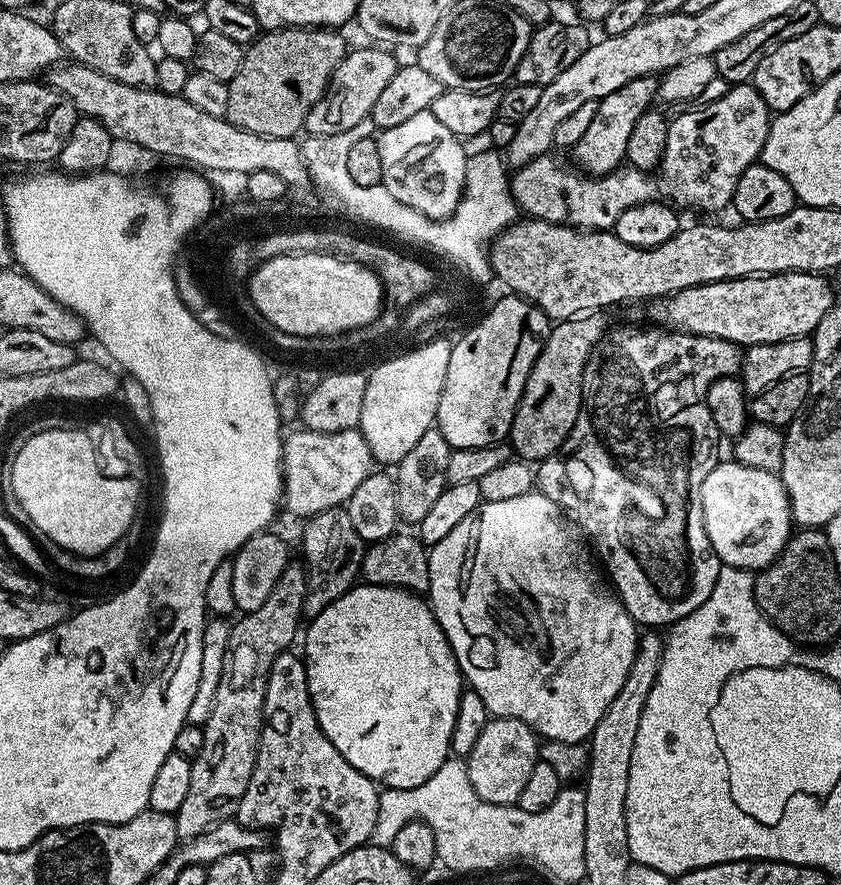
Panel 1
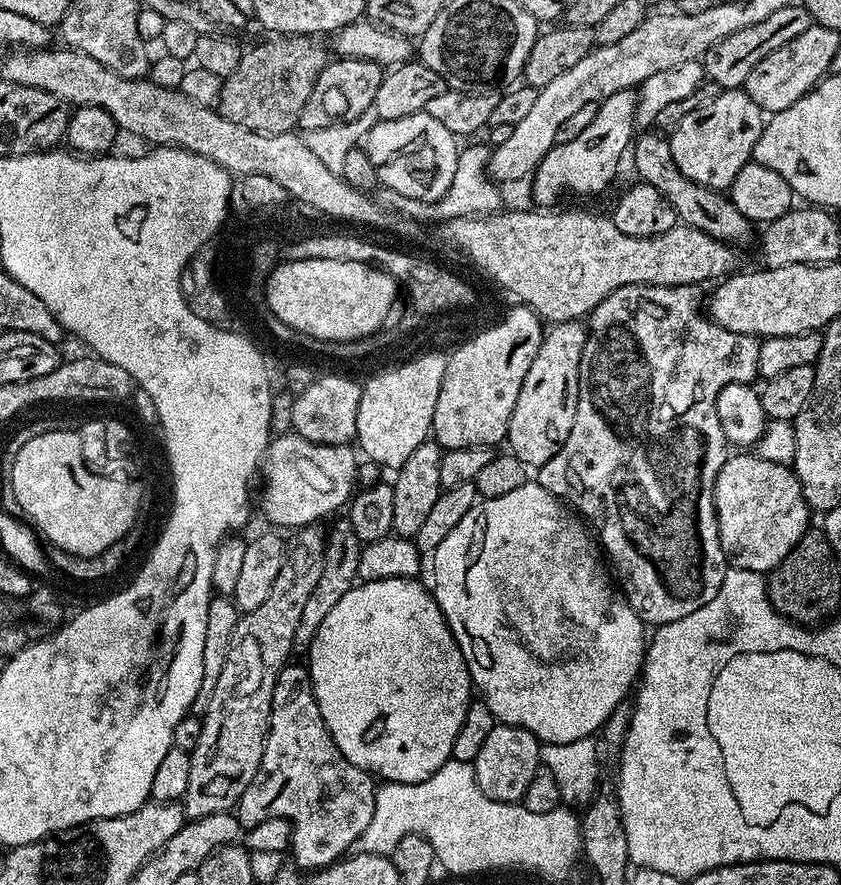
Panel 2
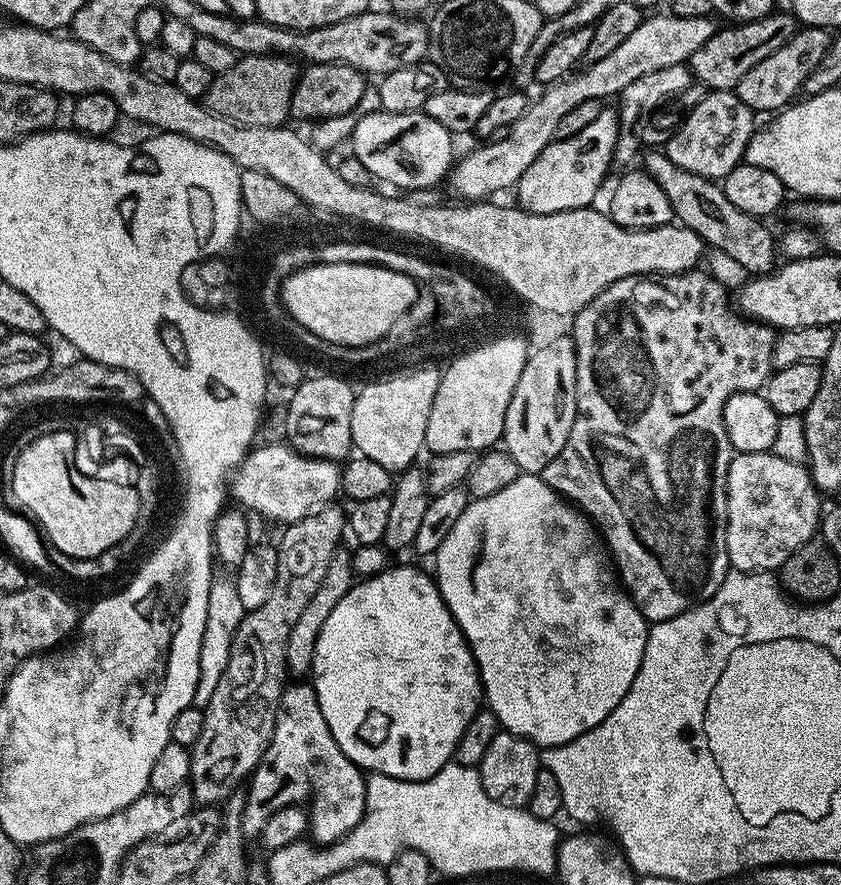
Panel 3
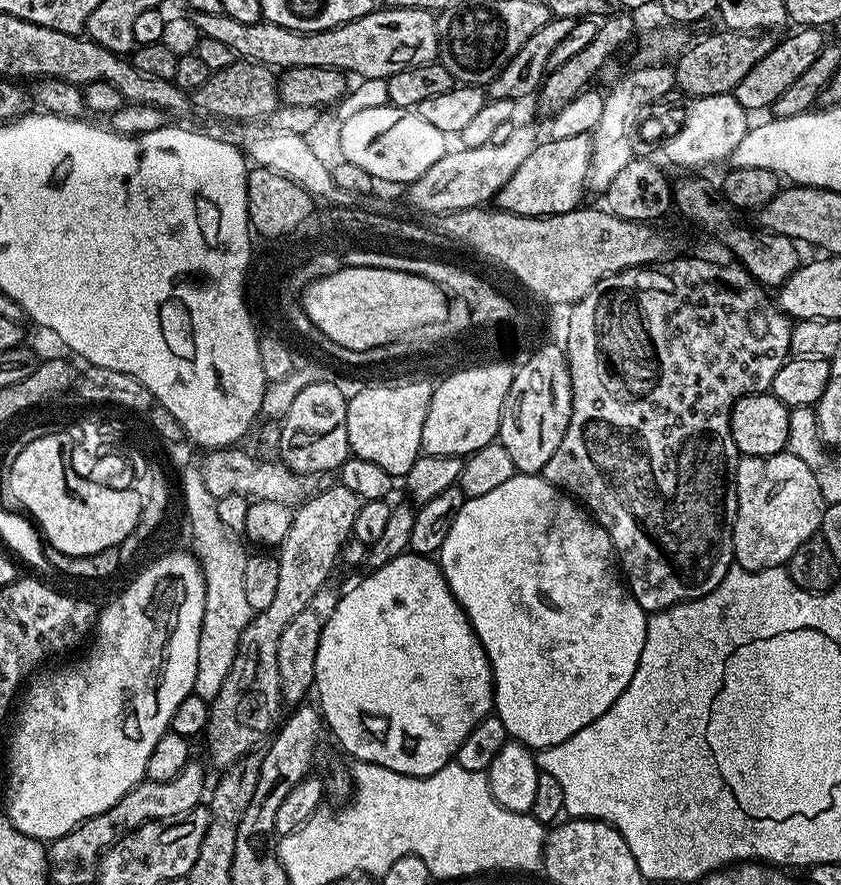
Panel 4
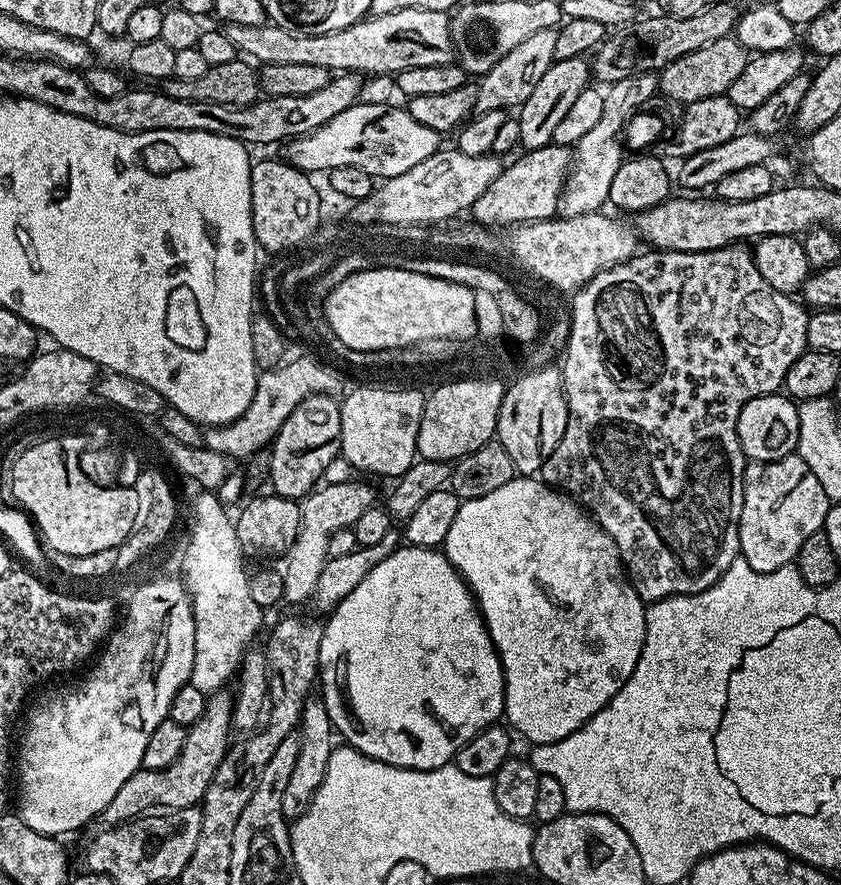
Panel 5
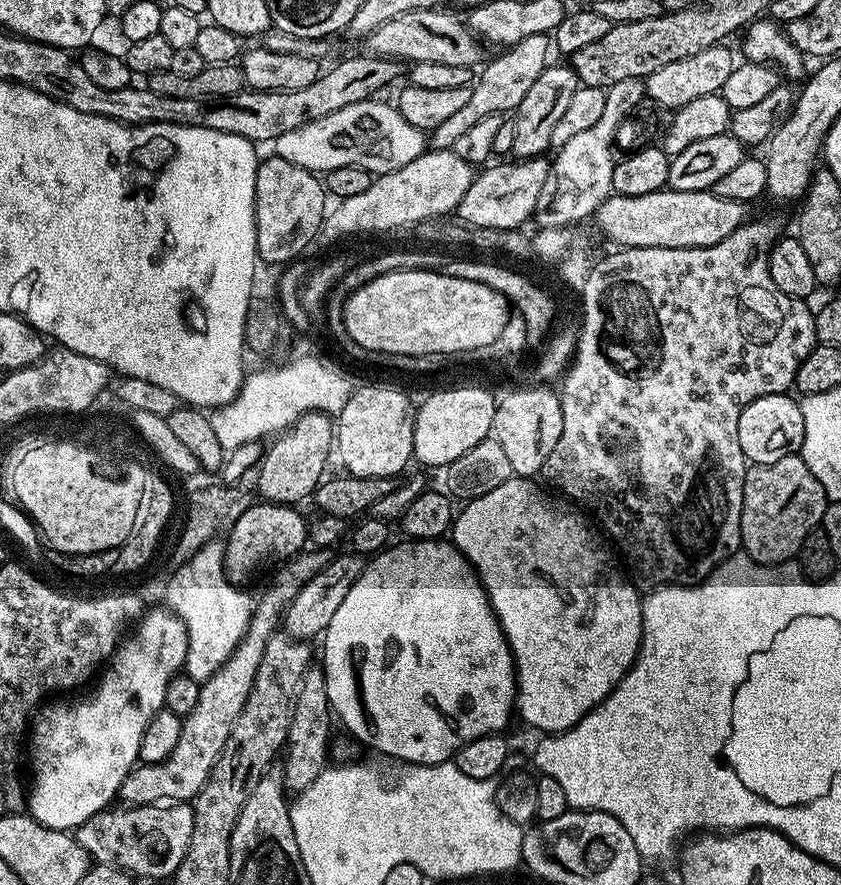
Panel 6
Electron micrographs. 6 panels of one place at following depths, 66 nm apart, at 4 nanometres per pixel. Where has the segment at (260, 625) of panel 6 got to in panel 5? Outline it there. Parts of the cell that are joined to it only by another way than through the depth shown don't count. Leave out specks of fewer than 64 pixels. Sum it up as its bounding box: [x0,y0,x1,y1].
[98,690,233,828]

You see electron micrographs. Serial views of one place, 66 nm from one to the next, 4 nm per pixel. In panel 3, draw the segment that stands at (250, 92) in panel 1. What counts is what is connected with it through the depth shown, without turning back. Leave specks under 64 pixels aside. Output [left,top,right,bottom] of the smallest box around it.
[203,54,298,128]

